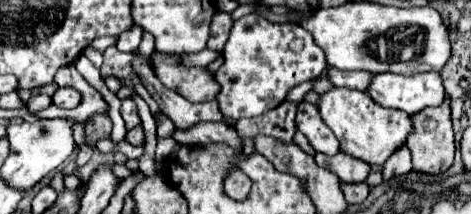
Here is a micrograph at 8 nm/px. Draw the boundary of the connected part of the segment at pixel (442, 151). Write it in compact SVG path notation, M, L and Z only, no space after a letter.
M442 104L442 108L426 108L426 112L418 112L418 116L412 116L414 120L414 136L406 142L412 154L412 170L422 174L442 174L446 172L454 162L454 134L452 134L452 122L450 122L450 104Z

